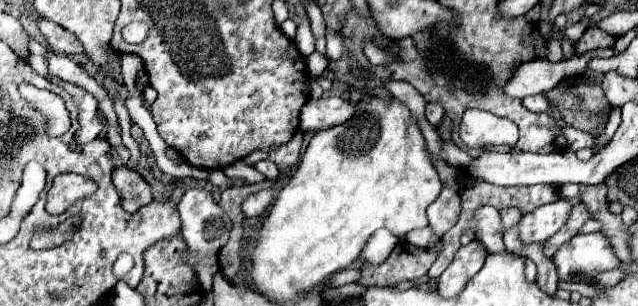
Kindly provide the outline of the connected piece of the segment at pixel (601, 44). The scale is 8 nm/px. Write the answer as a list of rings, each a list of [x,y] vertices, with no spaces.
[[[587,29],[585,35],[577,41],[575,45],[575,53],[577,55],[583,55],[587,51],[593,51],[593,49],[605,49],[605,47],[613,47],[615,45],[615,37],[605,33],[603,29]]]

